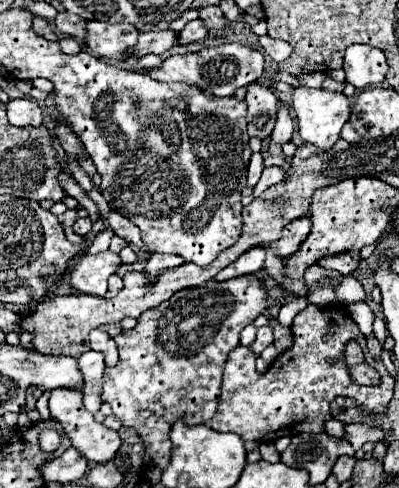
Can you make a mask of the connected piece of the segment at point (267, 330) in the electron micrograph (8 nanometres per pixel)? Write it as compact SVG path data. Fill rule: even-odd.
M269 325L259 327L259 329L257 329L257 337L255 337L255 341L249 345L249 349L251 349L255 355L261 355L261 351L263 351L271 341L273 341L273 331L271 331L271 327L269 327Z

